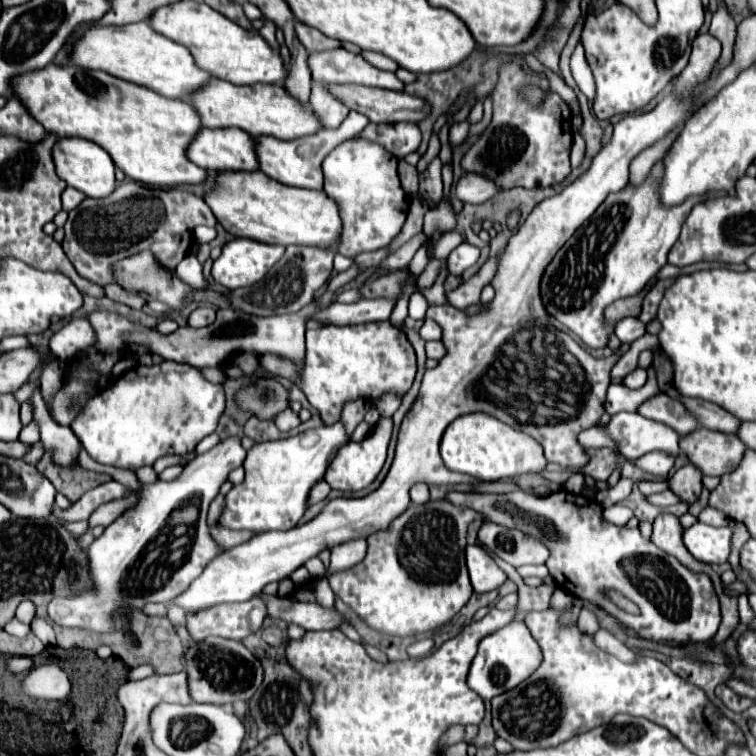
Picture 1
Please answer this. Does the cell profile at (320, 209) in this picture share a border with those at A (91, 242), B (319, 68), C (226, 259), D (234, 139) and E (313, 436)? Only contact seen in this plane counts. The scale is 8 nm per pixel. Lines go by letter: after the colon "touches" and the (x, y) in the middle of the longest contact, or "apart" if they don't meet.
A: touches (210, 208)
B: apart
C: touches (260, 241)
D: touches (238, 171)
E: apart

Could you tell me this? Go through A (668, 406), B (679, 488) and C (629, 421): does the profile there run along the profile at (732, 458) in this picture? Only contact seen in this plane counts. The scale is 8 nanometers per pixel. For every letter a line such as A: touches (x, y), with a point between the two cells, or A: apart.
A: touches (689, 432)
B: touches (696, 467)
C: touches (679, 445)

